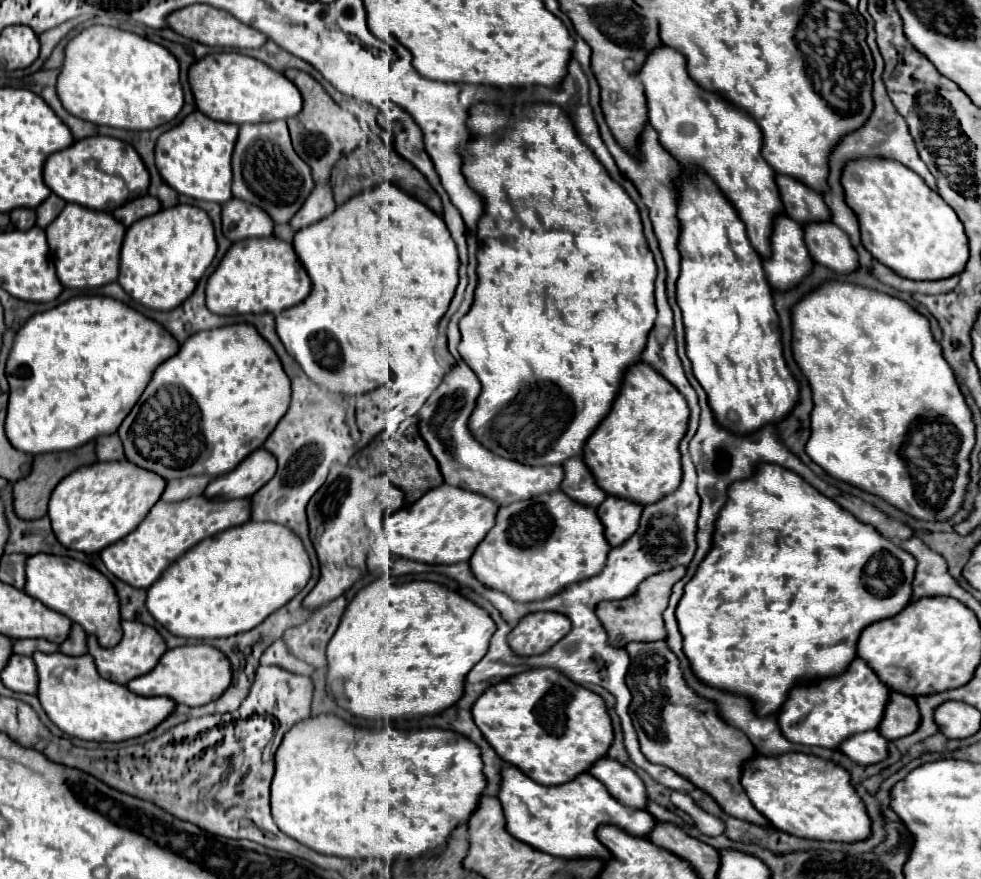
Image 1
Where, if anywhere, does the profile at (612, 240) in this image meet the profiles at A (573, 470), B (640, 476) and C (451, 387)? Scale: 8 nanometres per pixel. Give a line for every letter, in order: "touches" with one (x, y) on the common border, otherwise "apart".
A: touches (572, 458)
B: touches (611, 407)
C: touches (480, 442)

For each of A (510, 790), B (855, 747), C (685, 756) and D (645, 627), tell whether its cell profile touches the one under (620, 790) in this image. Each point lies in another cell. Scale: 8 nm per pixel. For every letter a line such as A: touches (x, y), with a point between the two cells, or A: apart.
A: touches (611, 794)
B: apart
C: apart
D: apart

